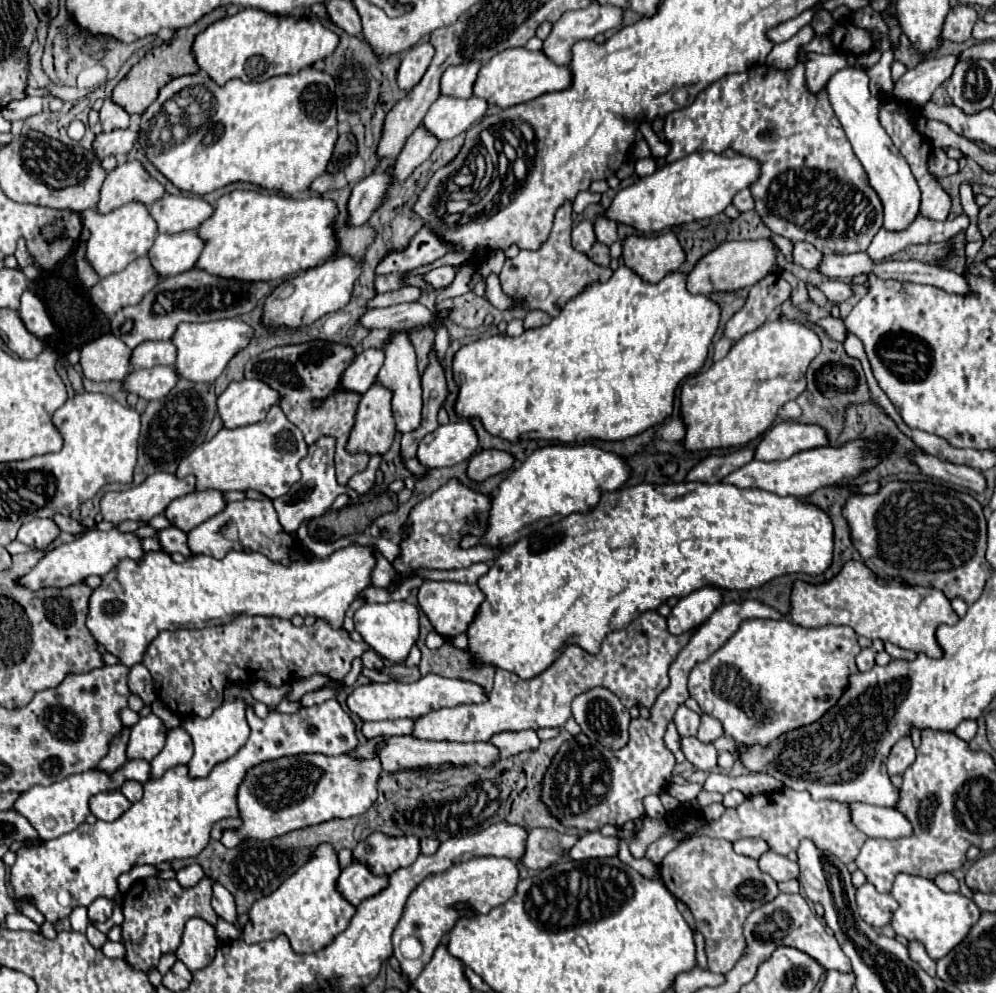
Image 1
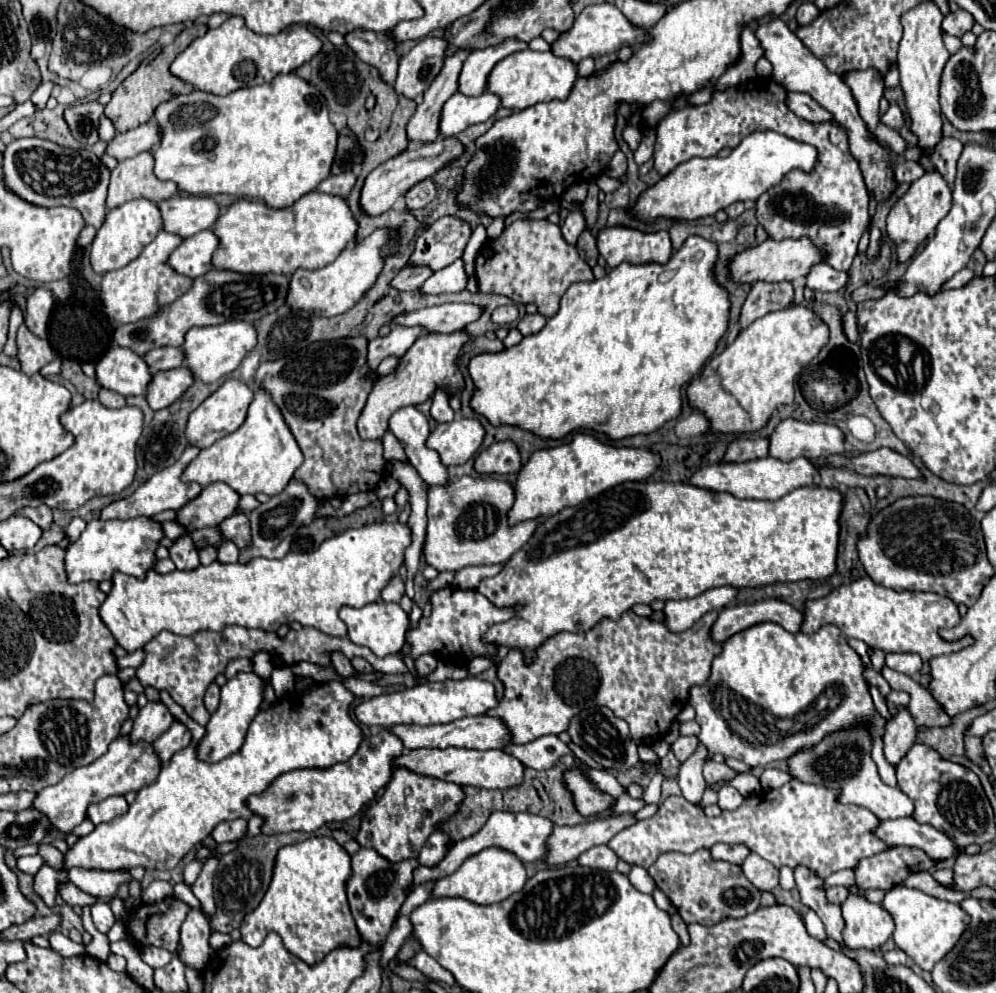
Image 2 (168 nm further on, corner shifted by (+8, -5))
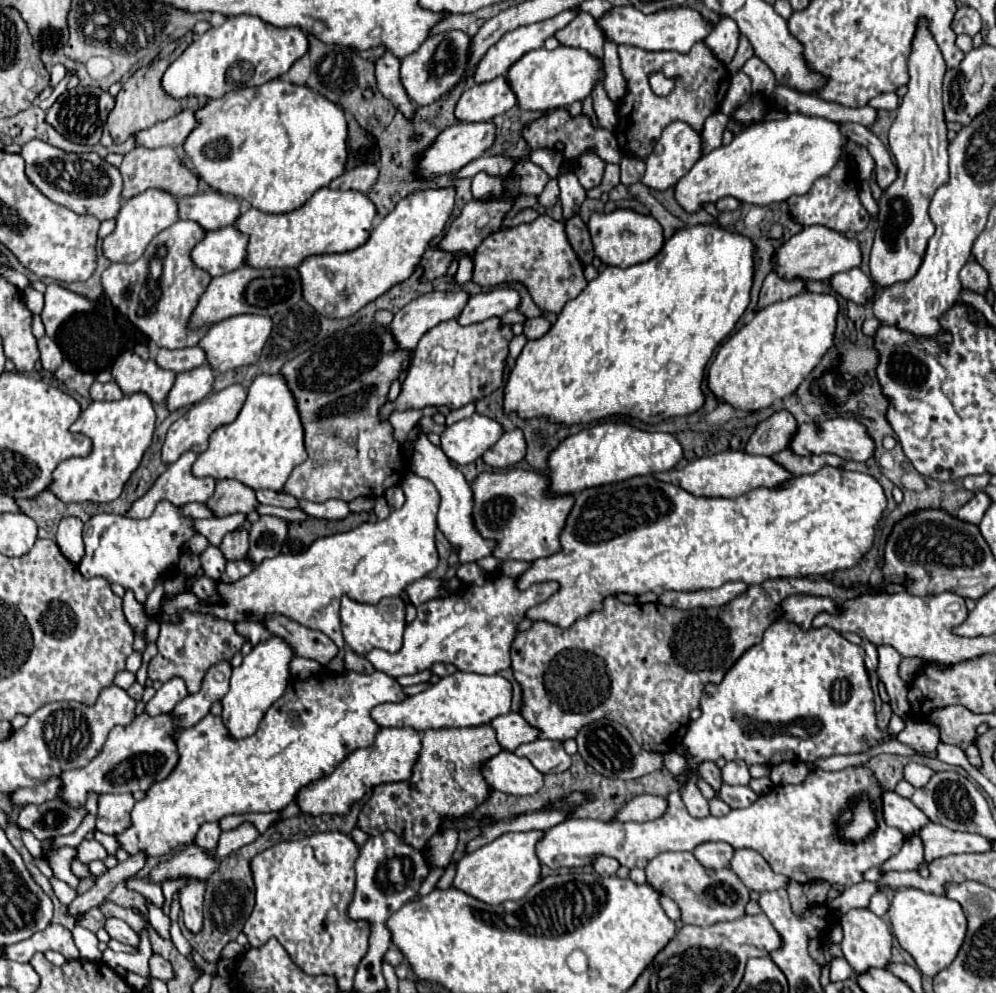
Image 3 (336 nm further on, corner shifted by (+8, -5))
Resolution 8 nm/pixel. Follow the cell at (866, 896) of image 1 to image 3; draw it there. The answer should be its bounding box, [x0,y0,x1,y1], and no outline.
[840,909,892,975]

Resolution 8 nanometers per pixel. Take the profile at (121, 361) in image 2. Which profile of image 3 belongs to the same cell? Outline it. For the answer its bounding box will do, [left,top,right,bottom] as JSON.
[112,351,176,403]

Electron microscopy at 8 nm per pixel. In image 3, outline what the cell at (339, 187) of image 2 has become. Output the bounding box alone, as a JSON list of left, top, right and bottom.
[330,165,378,193]

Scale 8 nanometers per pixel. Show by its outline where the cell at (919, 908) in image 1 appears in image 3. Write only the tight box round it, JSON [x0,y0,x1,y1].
[888,889,966,977]

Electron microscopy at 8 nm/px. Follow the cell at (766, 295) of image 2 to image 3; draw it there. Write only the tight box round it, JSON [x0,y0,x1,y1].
[758,273,804,309]

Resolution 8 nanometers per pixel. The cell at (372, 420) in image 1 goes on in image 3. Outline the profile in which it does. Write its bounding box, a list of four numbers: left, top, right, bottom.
[380,317,514,419]

